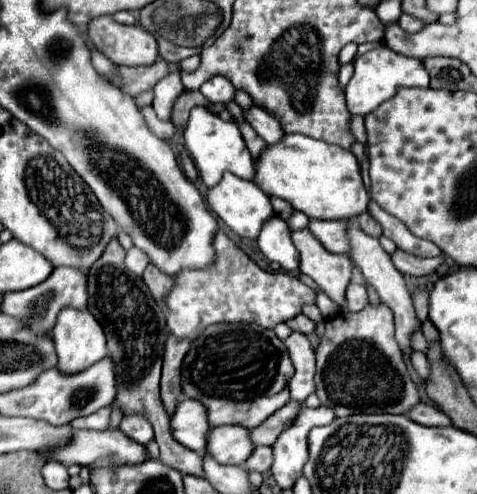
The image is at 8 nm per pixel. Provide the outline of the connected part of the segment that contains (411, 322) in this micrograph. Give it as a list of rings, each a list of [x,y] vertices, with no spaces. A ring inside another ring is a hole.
[[[345,220],[345,222],[347,222],[349,246],[351,246],[351,250],[347,252],[349,260],[361,270],[365,282],[371,284],[371,286],[377,290],[381,302],[385,302],[385,304],[393,310],[393,314],[395,314],[395,338],[397,338],[397,342],[399,342],[399,346],[401,346],[403,352],[411,352],[409,338],[411,338],[411,334],[413,334],[415,330],[421,328],[421,322],[419,322],[417,316],[415,316],[413,300],[411,300],[411,294],[409,294],[409,290],[407,290],[407,282],[405,282],[405,278],[403,278],[403,274],[393,266],[391,256],[381,248],[381,244],[379,244],[377,238],[365,234],[365,232],[355,224],[355,220]]]

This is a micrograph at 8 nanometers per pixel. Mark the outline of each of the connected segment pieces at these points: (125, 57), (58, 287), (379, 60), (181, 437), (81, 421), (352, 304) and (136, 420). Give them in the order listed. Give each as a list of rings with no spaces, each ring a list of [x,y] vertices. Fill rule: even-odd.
[[[101,16],[101,18],[95,18],[95,20],[89,22],[87,34],[93,40],[93,44],[97,46],[97,50],[101,50],[113,64],[119,64],[119,66],[147,66],[149,62],[157,62],[157,58],[159,58],[157,40],[153,38],[153,34],[149,34],[139,24],[125,26],[125,24],[115,22],[109,16]]]
[[[61,266],[61,268],[53,270],[53,274],[37,286],[31,286],[27,290],[19,290],[19,292],[5,292],[1,312],[21,320],[21,324],[29,326],[29,330],[33,330],[35,334],[47,336],[57,322],[57,314],[63,308],[67,308],[67,306],[71,306],[75,310],[85,310],[87,308],[87,290],[85,290],[85,286],[87,286],[87,274],[83,274],[77,268],[63,268]]]
[[[381,46],[377,50],[371,50],[371,52],[355,58],[355,72],[353,72],[349,84],[345,86],[347,108],[353,116],[367,116],[381,102],[393,98],[399,88],[413,88],[413,86],[419,86],[419,88],[429,86],[429,74],[427,74],[423,62],[417,58],[395,54],[387,46]]]
[[[185,398],[177,404],[177,412],[171,416],[171,428],[177,442],[203,454],[205,450],[205,434],[209,434],[211,424],[207,420],[207,410],[201,402]]]
[[[101,408],[101,410],[97,410],[97,412],[91,414],[91,416],[85,416],[85,418],[77,418],[77,420],[73,420],[73,422],[71,422],[71,428],[73,428],[73,430],[79,430],[79,428],[105,430],[105,428],[109,428],[109,414],[111,414],[109,408]]]
[[[349,284],[349,288],[347,288],[347,306],[345,306],[345,308],[347,308],[349,312],[359,312],[359,310],[363,310],[367,304],[369,304],[369,298],[367,298],[365,286]]]
[[[131,414],[127,418],[123,416],[119,430],[125,432],[128,437],[144,446],[147,446],[153,440],[153,428],[149,426],[149,420],[145,420],[139,414]]]

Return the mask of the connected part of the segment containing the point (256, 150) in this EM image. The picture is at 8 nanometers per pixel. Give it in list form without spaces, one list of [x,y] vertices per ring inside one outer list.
[[[233,118],[233,122],[239,126],[241,136],[243,136],[243,140],[245,140],[245,144],[247,144],[247,148],[249,148],[253,160],[257,160],[259,154],[261,154],[261,150],[263,150],[267,144],[265,144],[263,138],[249,126],[249,122],[245,122],[245,120],[237,120],[237,118]]]

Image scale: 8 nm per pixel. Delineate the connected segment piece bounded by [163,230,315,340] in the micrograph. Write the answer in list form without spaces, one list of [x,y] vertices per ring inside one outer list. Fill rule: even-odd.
[[[217,232],[213,238],[215,248],[215,262],[205,270],[181,270],[175,276],[175,286],[163,298],[167,310],[167,328],[175,338],[195,340],[207,326],[217,322],[247,322],[247,324],[261,324],[265,328],[275,328],[279,322],[287,322],[301,314],[303,304],[315,302],[315,290],[305,286],[297,276],[291,274],[273,274],[261,270],[225,232]]]

